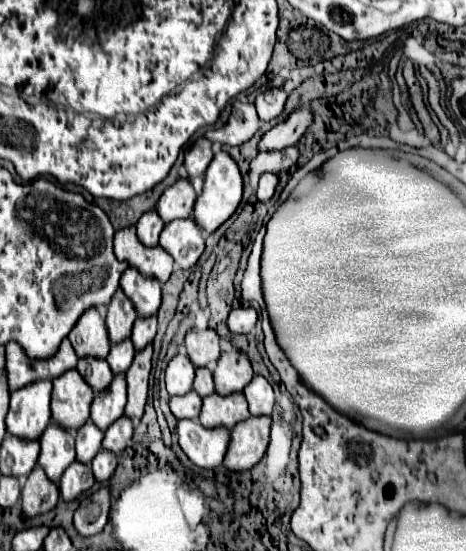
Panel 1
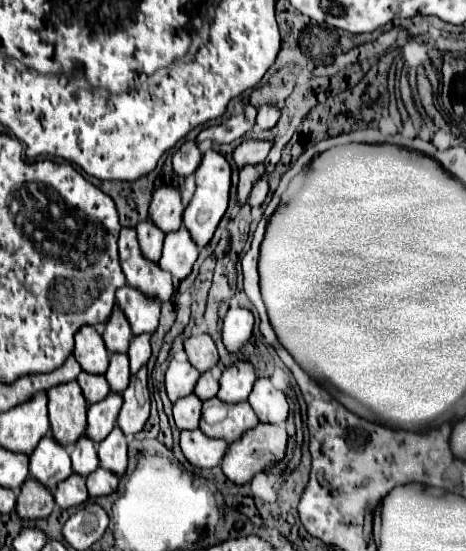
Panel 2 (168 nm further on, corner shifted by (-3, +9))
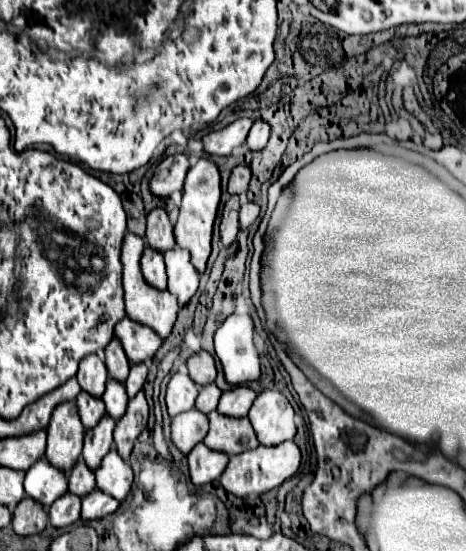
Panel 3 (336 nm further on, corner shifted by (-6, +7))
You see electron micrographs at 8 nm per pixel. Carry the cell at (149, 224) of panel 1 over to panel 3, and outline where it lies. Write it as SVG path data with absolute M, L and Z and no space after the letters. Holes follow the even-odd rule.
M148 248L142 254L142 274L144 280L154 286L156 290L166 290L166 268L164 268L164 258L156 250Z

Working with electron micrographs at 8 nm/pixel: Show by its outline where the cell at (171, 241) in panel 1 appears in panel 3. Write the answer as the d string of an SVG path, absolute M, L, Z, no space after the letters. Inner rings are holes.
M182 248L168 250L164 262L168 272L168 292L174 294L180 308L184 308L198 290L198 272L190 262L190 254Z

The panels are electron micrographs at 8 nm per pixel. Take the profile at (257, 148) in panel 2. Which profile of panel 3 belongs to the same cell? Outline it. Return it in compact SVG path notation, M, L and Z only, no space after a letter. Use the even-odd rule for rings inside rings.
M236 166L230 180L228 180L228 194L230 196L246 196L250 184L250 168L248 166Z

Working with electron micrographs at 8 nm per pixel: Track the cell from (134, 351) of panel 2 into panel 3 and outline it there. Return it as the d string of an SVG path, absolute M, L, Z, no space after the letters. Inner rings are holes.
M138 364L138 366L132 366L130 368L130 374L128 374L128 380L126 380L126 392L128 392L128 398L134 398L134 394L138 394L142 390L142 384L146 380L146 374L148 374L148 368L144 364Z

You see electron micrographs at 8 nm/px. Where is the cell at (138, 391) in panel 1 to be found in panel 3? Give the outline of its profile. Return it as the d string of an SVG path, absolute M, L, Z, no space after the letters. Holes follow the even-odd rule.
M140 392L140 394L136 394L136 398L132 398L128 402L126 414L116 422L116 428L114 428L116 452L126 462L132 454L132 446L134 446L136 438L146 428L146 424L148 424L148 402L144 398L144 392Z

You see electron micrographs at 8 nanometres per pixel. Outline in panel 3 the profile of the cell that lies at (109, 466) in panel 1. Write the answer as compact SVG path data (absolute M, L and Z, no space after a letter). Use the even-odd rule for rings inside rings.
M94 490L86 498L82 498L82 520L98 520L112 512L116 512L118 502L100 490Z

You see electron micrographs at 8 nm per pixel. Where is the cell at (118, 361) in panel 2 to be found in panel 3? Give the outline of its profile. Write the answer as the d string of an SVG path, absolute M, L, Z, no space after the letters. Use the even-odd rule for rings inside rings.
M108 380L106 384L106 392L102 394L102 402L106 406L106 414L110 418L122 418L124 410L126 410L126 402L128 402L128 396L126 396L126 388L124 384L120 382L114 382L114 380Z

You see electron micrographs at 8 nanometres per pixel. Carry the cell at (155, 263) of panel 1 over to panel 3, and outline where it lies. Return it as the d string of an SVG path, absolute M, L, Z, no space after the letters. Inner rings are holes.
M126 234L124 238L124 244L122 244L122 264L124 264L124 278L122 278L122 284L124 284L124 300L126 300L126 316L132 320L132 322L138 322L142 326L148 326L150 330L154 330L162 342L170 336L172 332L172 326L176 322L176 314L180 310L176 298L166 290L166 292L160 292L152 286L146 284L142 272L140 272L140 258L142 258L142 252L144 252L144 238L136 236L136 234Z

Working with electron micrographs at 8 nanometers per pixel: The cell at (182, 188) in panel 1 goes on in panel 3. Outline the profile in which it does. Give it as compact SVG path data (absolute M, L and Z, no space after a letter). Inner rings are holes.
M156 208L148 214L148 224L146 224L146 244L154 250L160 250L162 254L166 250L172 250L176 246L174 242L174 232L172 224L168 220L168 214L164 208Z

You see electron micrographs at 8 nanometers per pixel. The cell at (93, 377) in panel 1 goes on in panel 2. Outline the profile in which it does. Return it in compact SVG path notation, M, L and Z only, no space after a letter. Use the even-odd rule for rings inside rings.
M81 372L77 376L77 380L79 380L79 386L89 404L99 402L109 394L109 384L107 384L105 376L91 376L91 372Z

